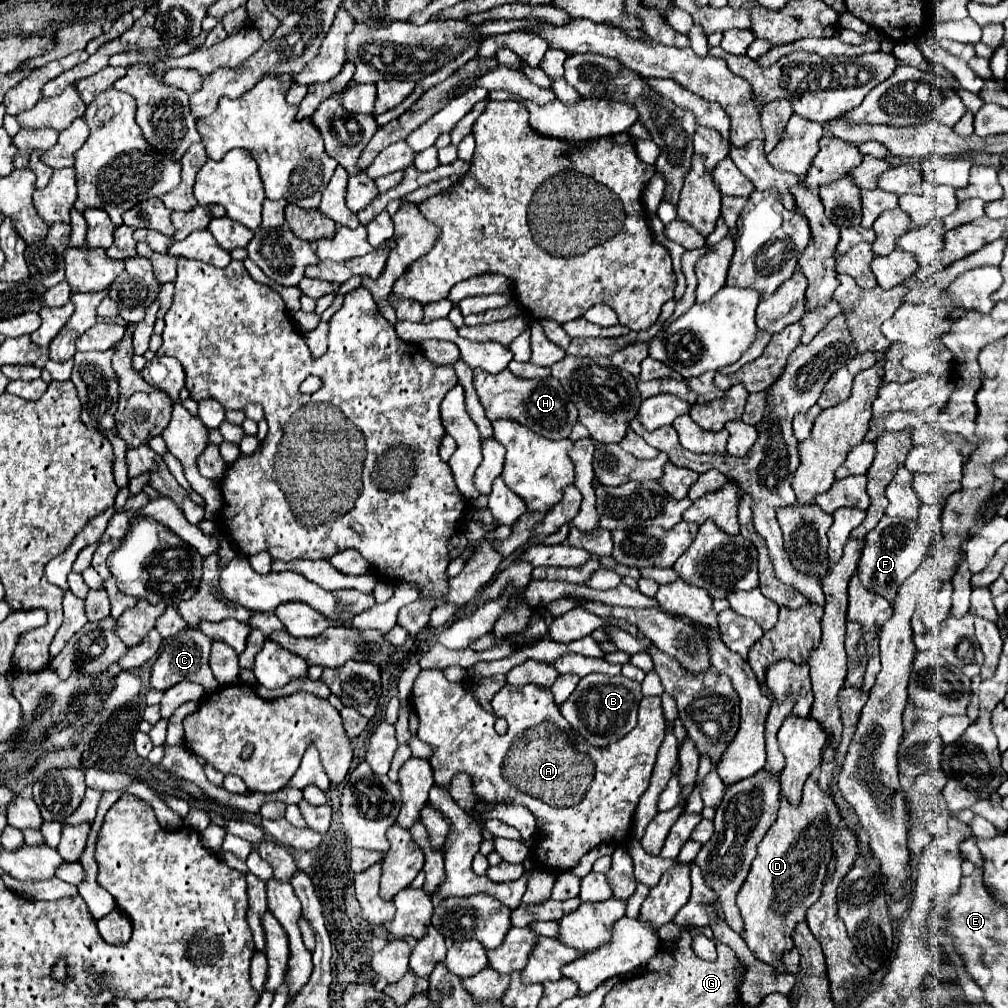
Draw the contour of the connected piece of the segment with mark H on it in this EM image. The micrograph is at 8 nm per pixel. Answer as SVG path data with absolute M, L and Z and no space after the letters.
M475 369L473 385L475 385L477 397L489 421L513 419L529 427L533 433L539 433L547 439L567 439L573 425L577 423L577 409L555 377L545 377L545 381L543 379L521 379L513 375L509 369L497 375L491 375L483 369Z

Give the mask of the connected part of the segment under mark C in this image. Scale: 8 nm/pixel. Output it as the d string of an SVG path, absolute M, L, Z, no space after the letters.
M183 629L177 637L163 643L163 649L151 669L151 687L165 691L181 681L193 681L203 685L205 693L215 691L219 685L209 669L209 649L211 649L211 639L207 635L203 635L199 629Z

